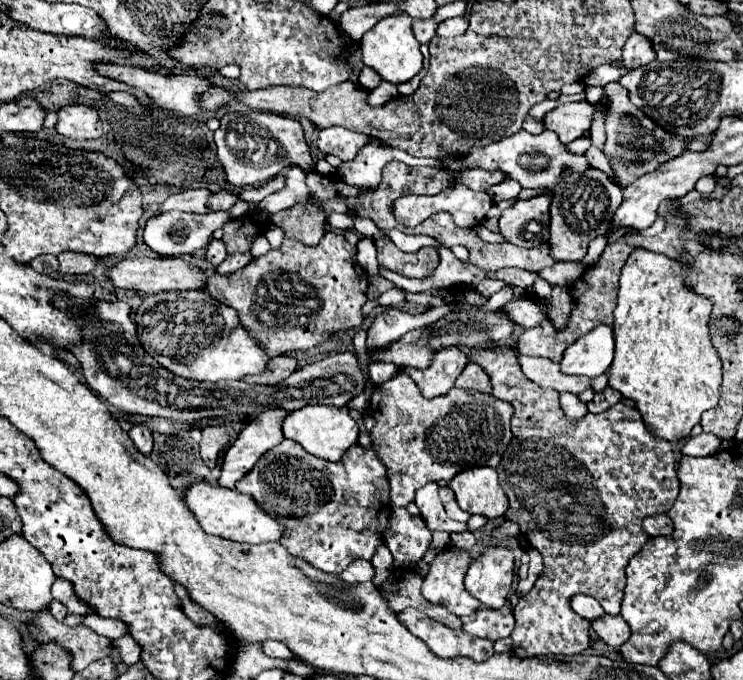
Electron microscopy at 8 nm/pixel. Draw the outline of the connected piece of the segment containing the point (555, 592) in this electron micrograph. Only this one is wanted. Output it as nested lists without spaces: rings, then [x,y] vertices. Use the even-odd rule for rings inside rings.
[[[512,346],[474,348],[468,352],[468,362],[478,364],[488,374],[492,382],[492,396],[514,406],[512,440],[496,468],[498,482],[510,500],[504,518],[516,522],[532,548],[536,548],[544,558],[544,570],[540,572],[534,588],[522,596],[514,608],[516,628],[510,634],[512,654],[518,658],[542,654],[580,654],[590,648],[591,623],[572,612],[570,598],[574,594],[605,594],[605,597],[594,597],[606,613],[620,614],[626,586],[626,566],[650,538],[642,528],[642,520],[646,516],[668,512],[678,496],[678,476],[672,446],[666,440],[656,440],[644,428],[640,412],[622,402],[602,414],[586,414],[580,420],[568,420],[558,404],[558,392],[530,382],[520,370]],[[611,590],[617,594],[617,604],[614,599],[606,599],[610,598]]]

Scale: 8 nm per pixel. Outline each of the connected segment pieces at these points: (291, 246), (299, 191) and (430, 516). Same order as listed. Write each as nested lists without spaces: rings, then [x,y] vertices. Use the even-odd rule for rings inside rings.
[[[328,230],[316,246],[304,246],[292,238],[284,238],[278,250],[270,250],[264,256],[252,258],[252,262],[238,272],[220,276],[216,274],[216,266],[208,266],[206,274],[210,296],[238,312],[244,330],[266,350],[270,358],[294,350],[310,350],[330,340],[334,334],[358,328],[362,324],[360,308],[366,304],[368,278],[358,268],[356,248],[348,244],[342,234],[332,230]]]
[[[292,166],[288,170],[288,186],[276,194],[270,194],[268,198],[264,198],[256,210],[262,218],[268,218],[270,214],[276,214],[280,210],[286,210],[298,202],[308,202],[310,198],[310,190],[306,186],[306,172],[302,168]]]
[[[428,482],[426,486],[422,486],[416,492],[416,506],[420,508],[420,514],[424,516],[426,528],[432,532],[434,530],[444,530],[444,532],[464,532],[466,530],[464,524],[454,522],[444,512],[444,504],[438,498],[438,484],[436,482]]]

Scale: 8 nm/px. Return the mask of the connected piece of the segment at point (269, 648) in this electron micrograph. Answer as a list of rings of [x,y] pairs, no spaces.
[[[264,640],[264,642],[260,642],[260,646],[262,646],[264,654],[268,654],[268,656],[274,656],[274,658],[294,658],[292,652],[288,652],[288,648],[284,648],[284,644],[280,644],[276,640]]]

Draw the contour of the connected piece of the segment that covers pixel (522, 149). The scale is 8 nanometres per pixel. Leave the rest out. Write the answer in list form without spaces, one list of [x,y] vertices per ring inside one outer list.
[[[520,130],[514,136],[502,138],[494,144],[488,144],[484,148],[472,150],[468,156],[446,156],[440,160],[444,168],[454,170],[454,172],[464,172],[470,168],[484,168],[484,170],[502,170],[508,174],[508,178],[516,180],[522,184],[522,188],[540,188],[546,192],[554,192],[556,186],[560,184],[564,174],[582,174],[584,170],[590,168],[590,162],[586,156],[572,154],[566,144],[558,140],[558,136],[552,130],[544,130],[542,134],[534,136],[526,130]]]

